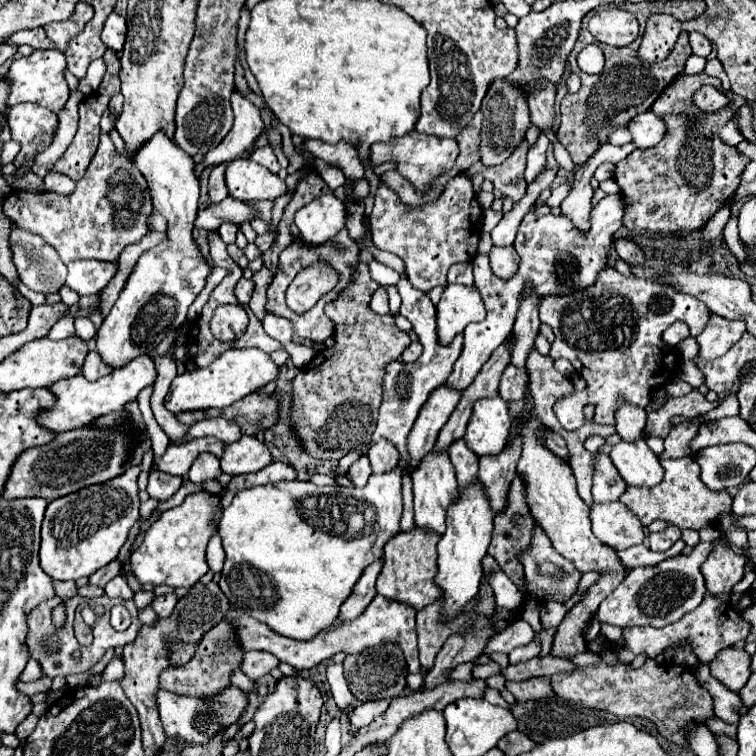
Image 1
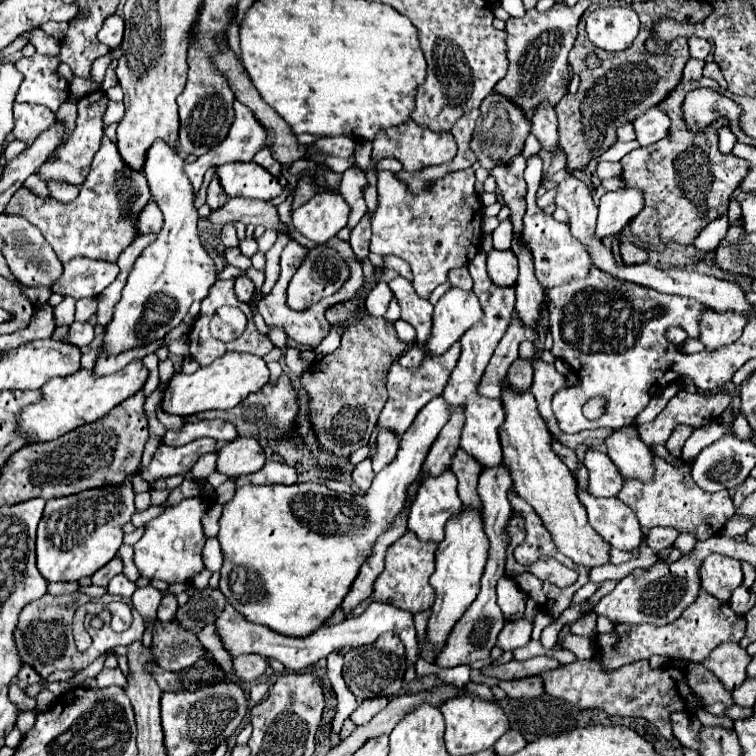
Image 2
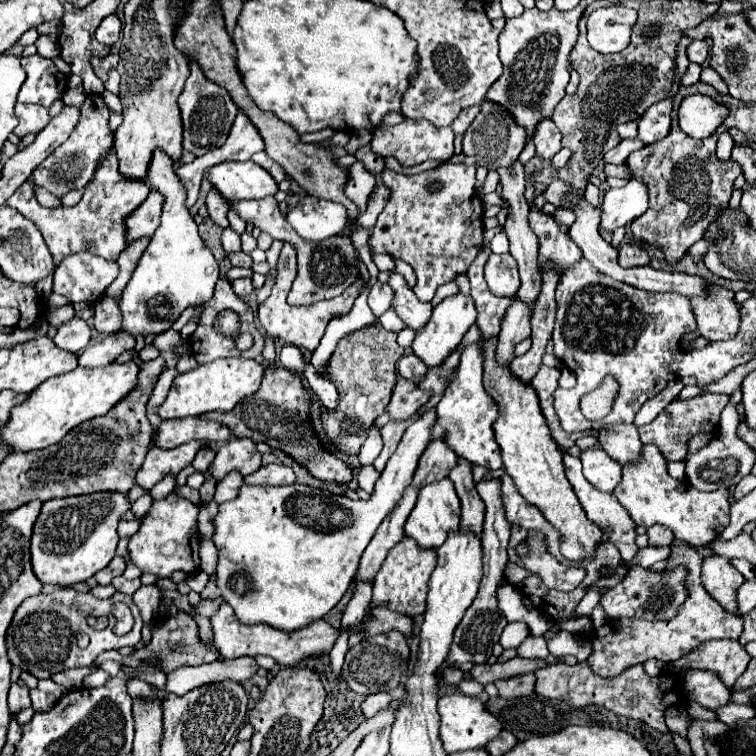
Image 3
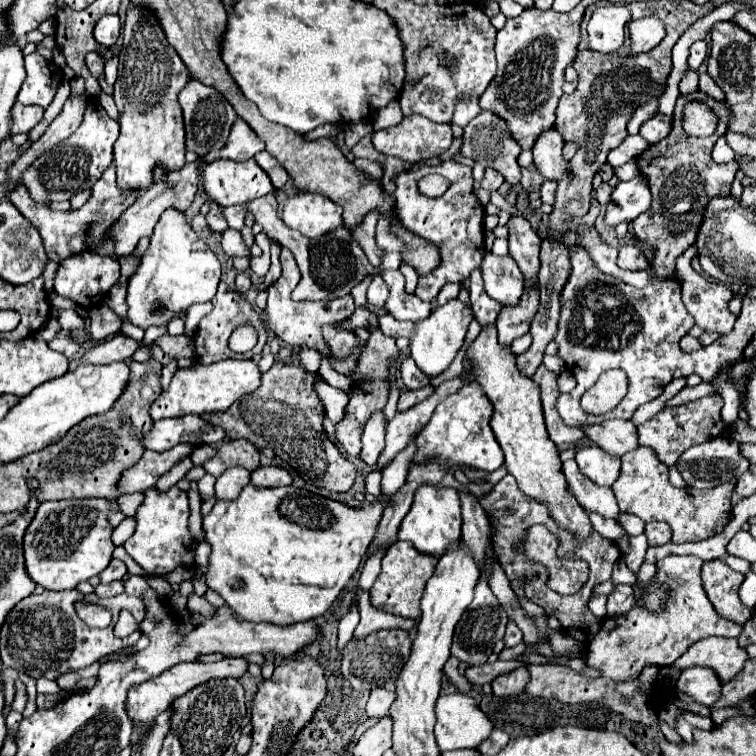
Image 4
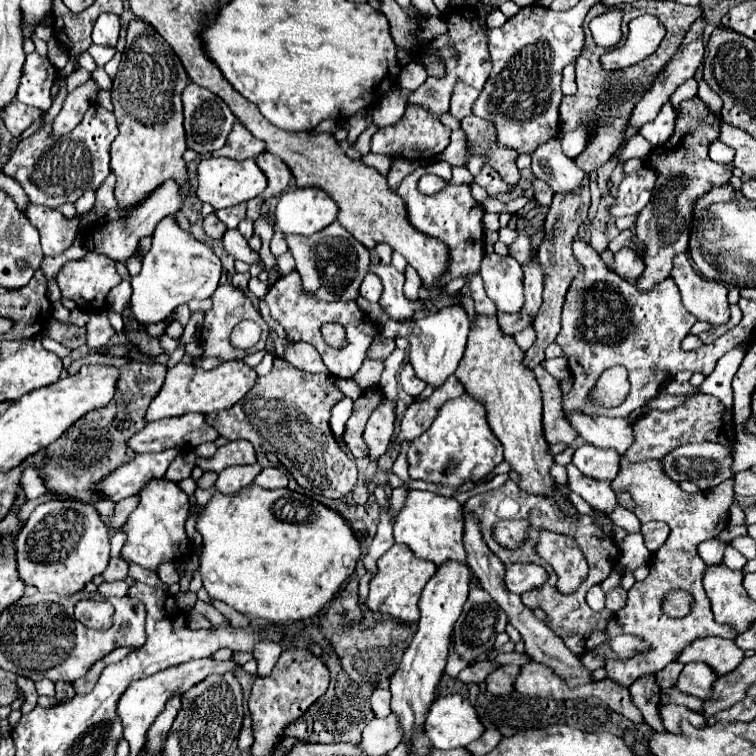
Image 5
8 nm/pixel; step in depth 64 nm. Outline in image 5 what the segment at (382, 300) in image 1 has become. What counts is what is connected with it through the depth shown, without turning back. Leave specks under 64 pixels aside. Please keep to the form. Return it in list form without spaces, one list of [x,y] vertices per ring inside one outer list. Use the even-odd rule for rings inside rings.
[[[368,274],[360,286],[360,294],[370,300],[370,302],[378,302],[382,296],[382,280],[376,274]]]

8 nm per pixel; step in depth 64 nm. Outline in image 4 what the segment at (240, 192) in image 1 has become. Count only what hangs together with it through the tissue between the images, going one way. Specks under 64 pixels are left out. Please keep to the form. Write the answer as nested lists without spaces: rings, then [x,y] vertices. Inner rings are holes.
[[[216,160],[206,164],[202,170],[202,186],[208,198],[220,206],[244,204],[274,192],[268,174],[254,160]]]

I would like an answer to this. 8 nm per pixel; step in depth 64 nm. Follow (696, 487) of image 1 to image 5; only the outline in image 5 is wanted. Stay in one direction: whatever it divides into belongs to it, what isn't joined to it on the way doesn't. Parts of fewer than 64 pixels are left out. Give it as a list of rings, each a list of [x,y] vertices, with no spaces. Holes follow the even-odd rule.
[[[622,460],[618,476],[612,480],[612,488],[614,492],[624,490],[632,496],[636,504],[634,514],[640,518],[640,522],[662,520],[670,526],[670,536],[666,544],[650,560],[648,578],[642,582],[636,582],[630,588],[628,604],[614,614],[614,618],[608,622],[608,628],[606,628],[608,638],[614,638],[618,634],[634,634],[634,636],[640,636],[644,642],[648,642],[650,650],[632,656],[632,660],[616,660],[616,654],[610,652],[608,644],[600,644],[600,648],[592,650],[594,654],[604,658],[604,670],[610,680],[622,686],[630,686],[636,678],[646,674],[656,674],[658,670],[674,662],[692,640],[698,640],[704,636],[720,636],[720,638],[738,636],[738,632],[732,626],[716,624],[714,614],[710,610],[710,600],[702,588],[702,574],[706,570],[706,564],[704,560],[700,560],[696,552],[696,544],[718,536],[726,528],[730,520],[728,512],[734,502],[734,482],[726,480],[712,490],[688,494],[680,490],[678,484],[666,476],[660,460],[642,460],[636,464],[628,464],[628,460]],[[672,590],[684,590],[694,598],[694,604],[688,616],[670,618],[662,612],[664,598]]]

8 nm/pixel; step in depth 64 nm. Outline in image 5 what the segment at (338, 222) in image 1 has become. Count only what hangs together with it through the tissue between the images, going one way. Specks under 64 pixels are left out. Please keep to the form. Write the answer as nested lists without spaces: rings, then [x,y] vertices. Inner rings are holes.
[[[302,188],[302,190],[284,192],[284,196],[280,198],[280,202],[276,206],[276,212],[274,212],[274,235],[270,242],[270,249],[276,257],[281,275],[288,274],[288,272],[295,269],[295,261],[291,252],[283,249],[285,237],[290,234],[312,236],[312,234],[324,230],[328,224],[336,222],[336,216],[338,216],[336,202],[324,190],[320,190],[320,188]]]

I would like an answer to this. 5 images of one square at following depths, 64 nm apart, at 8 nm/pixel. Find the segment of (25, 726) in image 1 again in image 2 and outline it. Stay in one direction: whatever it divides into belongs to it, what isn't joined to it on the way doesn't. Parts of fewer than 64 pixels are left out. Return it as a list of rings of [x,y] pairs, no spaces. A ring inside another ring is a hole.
[[[34,710],[24,711],[18,716],[16,722],[17,728],[24,735],[26,734],[35,724],[37,712]]]

